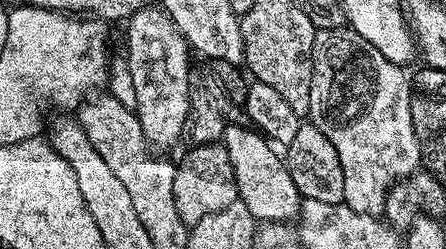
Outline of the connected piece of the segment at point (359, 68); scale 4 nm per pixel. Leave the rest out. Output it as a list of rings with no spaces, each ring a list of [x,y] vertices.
[[[349,26],[315,30],[308,119],[332,141],[344,169],[342,202],[356,213],[381,216],[390,188],[419,170],[422,162],[412,129],[412,83],[402,71]]]

